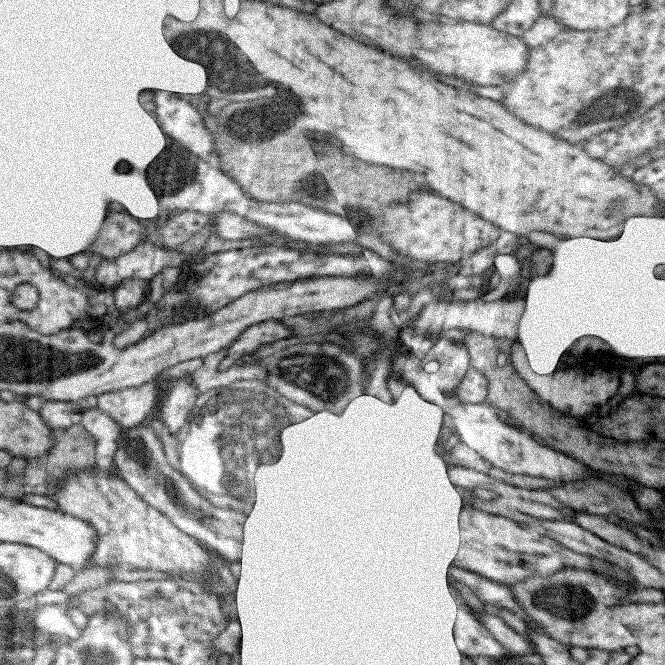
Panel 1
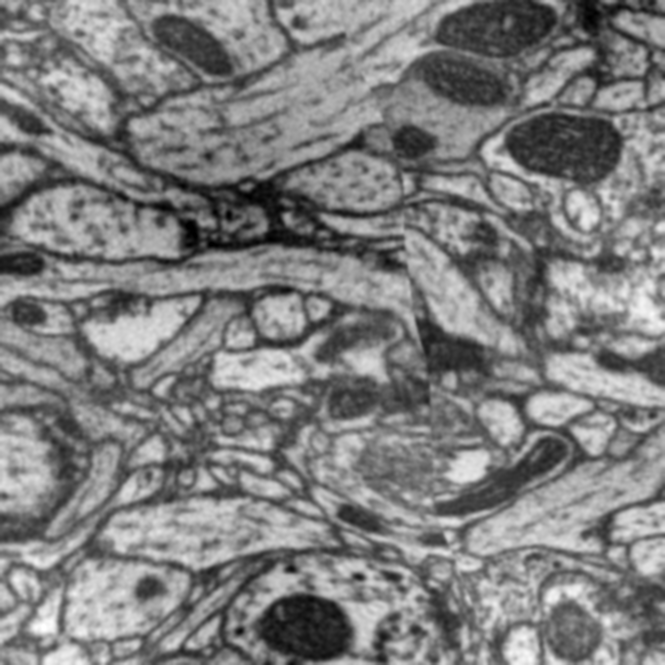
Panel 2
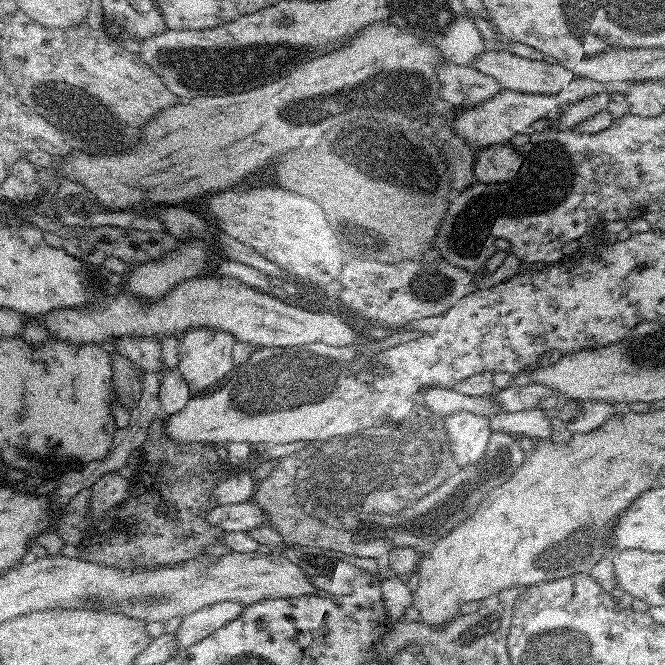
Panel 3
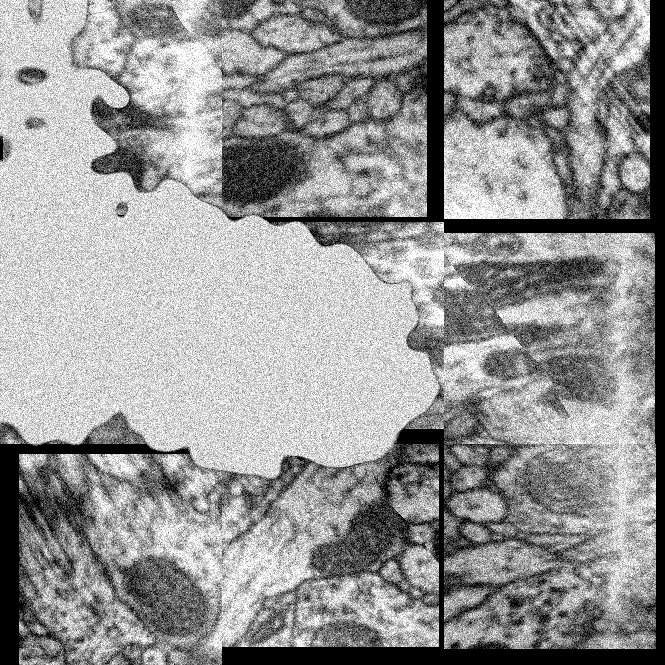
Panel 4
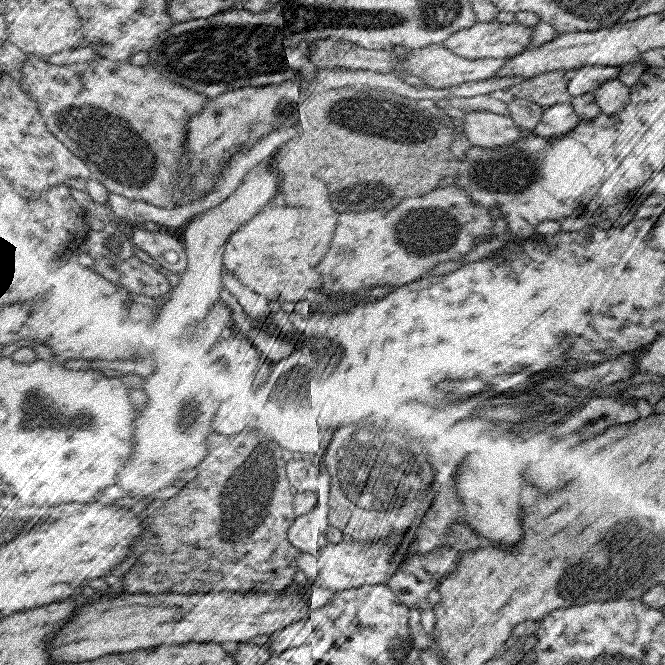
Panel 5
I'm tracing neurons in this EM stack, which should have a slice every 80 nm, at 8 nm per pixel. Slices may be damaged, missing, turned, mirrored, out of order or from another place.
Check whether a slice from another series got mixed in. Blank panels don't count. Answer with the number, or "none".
none

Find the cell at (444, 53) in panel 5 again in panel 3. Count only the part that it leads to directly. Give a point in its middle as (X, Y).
(460, 86)

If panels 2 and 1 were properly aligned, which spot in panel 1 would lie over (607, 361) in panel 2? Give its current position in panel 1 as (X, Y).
(95, 360)

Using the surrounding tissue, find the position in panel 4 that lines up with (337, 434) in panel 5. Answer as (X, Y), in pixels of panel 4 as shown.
(532, 449)

